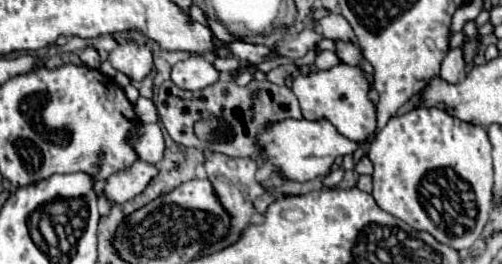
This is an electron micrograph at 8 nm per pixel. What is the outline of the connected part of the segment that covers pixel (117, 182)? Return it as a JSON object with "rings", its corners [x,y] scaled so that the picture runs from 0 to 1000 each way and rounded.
{"rings":[[[265,614],[253,644],[241,644],[237,659],[225,659],[213,674],[213,705],[205,712],[205,735],[221,750],[221,773],[249,773],[253,758],[281,735],[301,674],[313,659],[313,636],[293,614]]]}

